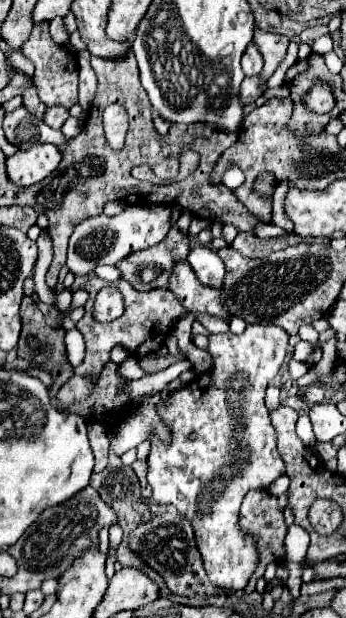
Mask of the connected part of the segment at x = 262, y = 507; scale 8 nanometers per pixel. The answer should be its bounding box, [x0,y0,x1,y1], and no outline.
[241,489,287,593]

